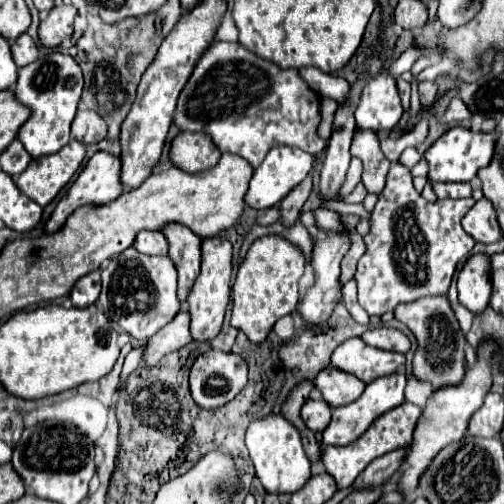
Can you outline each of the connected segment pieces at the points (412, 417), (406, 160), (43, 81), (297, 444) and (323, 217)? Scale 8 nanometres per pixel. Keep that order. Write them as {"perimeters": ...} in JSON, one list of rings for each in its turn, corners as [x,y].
{"perimeters":[[[[402,403],[398,407],[394,407],[392,411],[386,411],[384,415],[380,415],[372,425],[370,429],[358,437],[354,443],[346,445],[346,447],[332,447],[332,445],[322,445],[322,455],[320,455],[320,461],[322,465],[326,467],[326,473],[330,473],[336,481],[336,487],[338,489],[346,489],[348,485],[354,483],[354,479],[366,469],[366,465],[370,461],[374,461],[376,457],[380,455],[386,455],[394,449],[400,449],[400,447],[406,447],[410,445],[412,441],[412,433],[416,429],[416,423],[422,415],[422,409],[418,405],[412,405],[412,403]]],[[[410,147],[410,149],[406,149],[406,151],[400,155],[398,163],[400,163],[400,165],[404,165],[404,167],[408,167],[408,169],[412,169],[420,159],[422,159],[422,155],[420,155],[414,147]]],[[[28,33],[20,35],[12,43],[12,57],[18,67],[26,65],[26,69],[18,71],[14,93],[18,101],[26,103],[32,111],[30,119],[20,127],[18,139],[34,159],[56,153],[70,141],[70,123],[74,119],[76,105],[82,95],[82,71],[78,69],[78,63],[70,55],[52,53],[52,77],[50,77],[50,59],[48,57],[38,59],[38,47]]],[[[282,415],[254,419],[246,431],[246,447],[256,467],[256,477],[268,493],[290,495],[310,479],[310,459],[304,453],[300,433]]],[[[318,209],[314,215],[316,215],[316,221],[318,221],[318,229],[320,229],[320,235],[316,235],[316,245],[314,245],[314,253],[312,253],[312,267],[314,267],[316,283],[308,291],[306,299],[300,303],[298,311],[306,321],[322,323],[332,315],[334,305],[342,297],[342,293],[340,293],[342,285],[338,281],[338,273],[340,273],[340,261],[342,261],[346,249],[350,247],[350,241],[346,241],[346,235],[344,235],[344,229],[342,229],[338,213],[334,213],[332,209]]]]}

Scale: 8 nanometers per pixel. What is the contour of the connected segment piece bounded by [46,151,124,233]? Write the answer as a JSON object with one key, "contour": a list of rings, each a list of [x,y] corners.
{"contour":[[[98,151],[98,153],[86,163],[86,167],[84,167],[82,173],[78,175],[78,179],[76,179],[76,181],[72,183],[72,187],[66,191],[66,195],[58,201],[52,217],[50,217],[48,223],[46,223],[46,231],[48,231],[48,233],[58,231],[58,229],[66,223],[66,219],[68,219],[78,207],[82,207],[82,205],[88,205],[88,203],[104,205],[104,203],[110,203],[110,201],[118,199],[118,197],[122,195],[122,191],[124,191],[124,185],[122,185],[122,181],[120,181],[120,169],[122,169],[122,159],[120,159],[120,157],[116,157],[116,155],[108,153],[108,151]]]}

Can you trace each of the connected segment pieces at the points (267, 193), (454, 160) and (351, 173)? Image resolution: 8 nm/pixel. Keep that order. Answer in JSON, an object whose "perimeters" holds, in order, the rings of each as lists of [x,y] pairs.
{"perimeters":[[[[278,145],[278,147],[270,149],[270,153],[262,161],[262,165],[258,169],[254,169],[254,175],[250,179],[250,189],[244,197],[246,205],[252,209],[270,209],[270,207],[278,205],[310,173],[312,163],[314,163],[314,155],[304,153],[298,147]]],[[[456,125],[448,129],[424,153],[424,159],[428,161],[428,181],[472,181],[478,169],[490,163],[492,155],[494,155],[494,135],[474,133],[462,125]]],[[[354,157],[350,161],[350,169],[348,169],[348,175],[346,175],[346,185],[342,185],[342,193],[350,195],[354,191],[354,187],[360,183],[360,177],[362,177],[362,161],[358,161]]]]}

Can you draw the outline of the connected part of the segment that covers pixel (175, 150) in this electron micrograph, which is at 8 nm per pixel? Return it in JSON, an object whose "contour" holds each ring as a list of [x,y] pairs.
{"contour":[[[180,131],[170,147],[170,159],[176,167],[188,173],[212,169],[220,161],[222,153],[206,133]]]}

